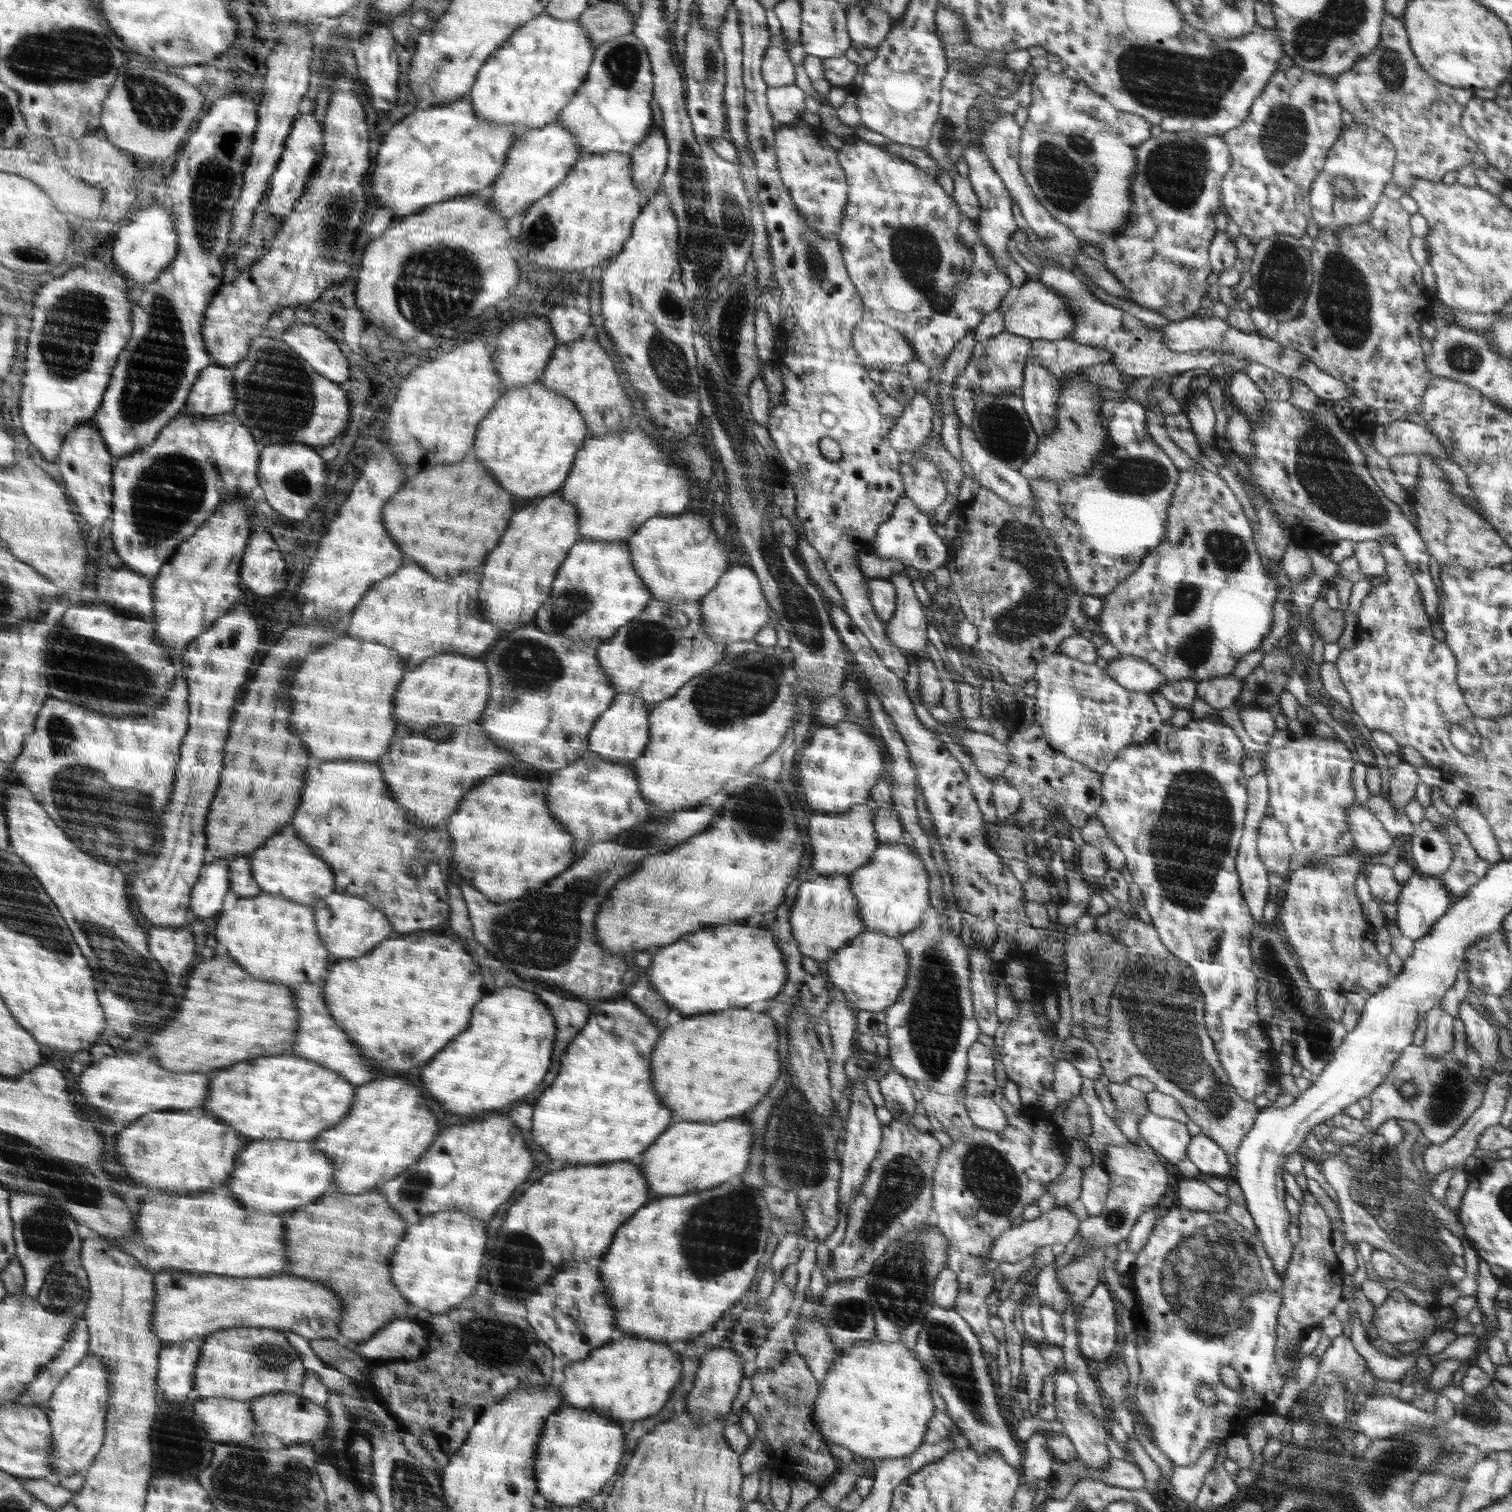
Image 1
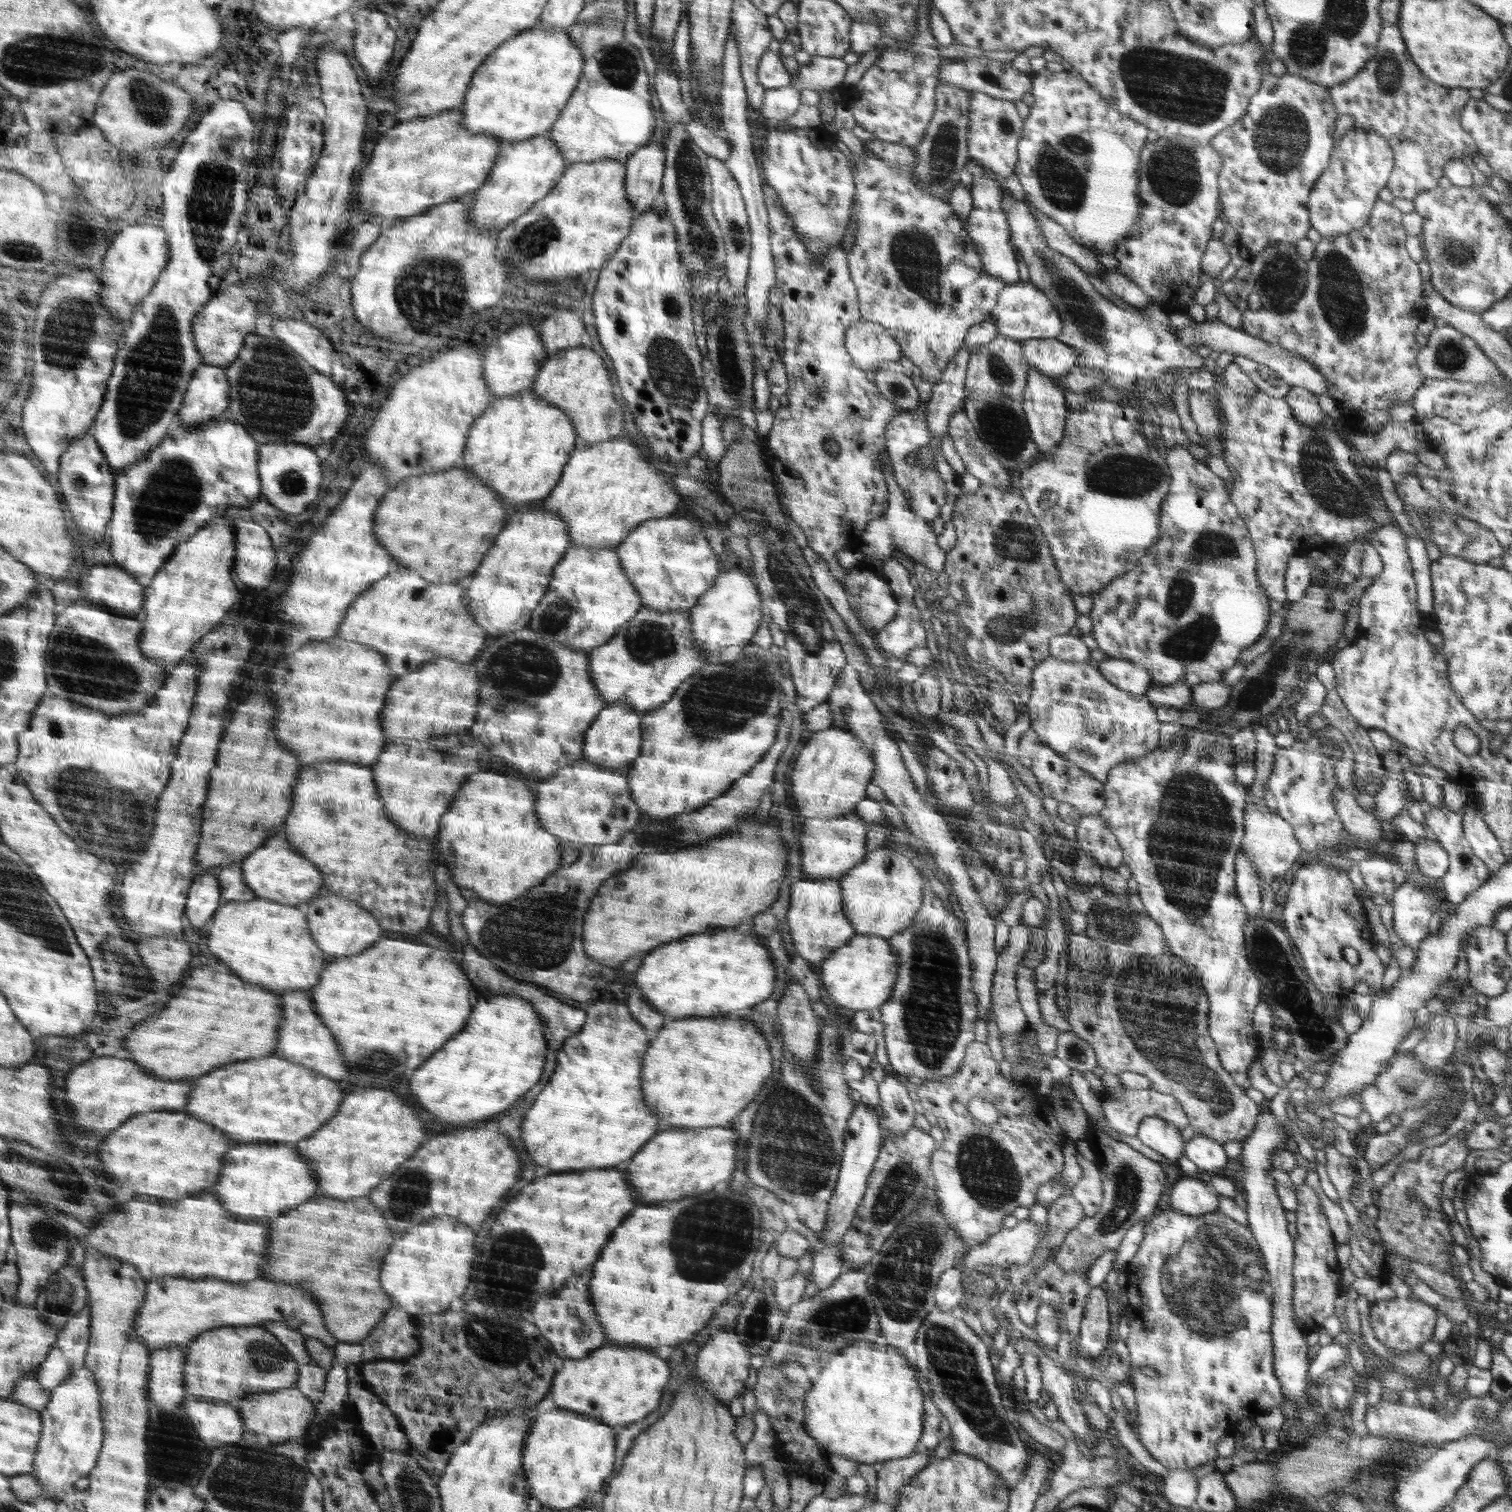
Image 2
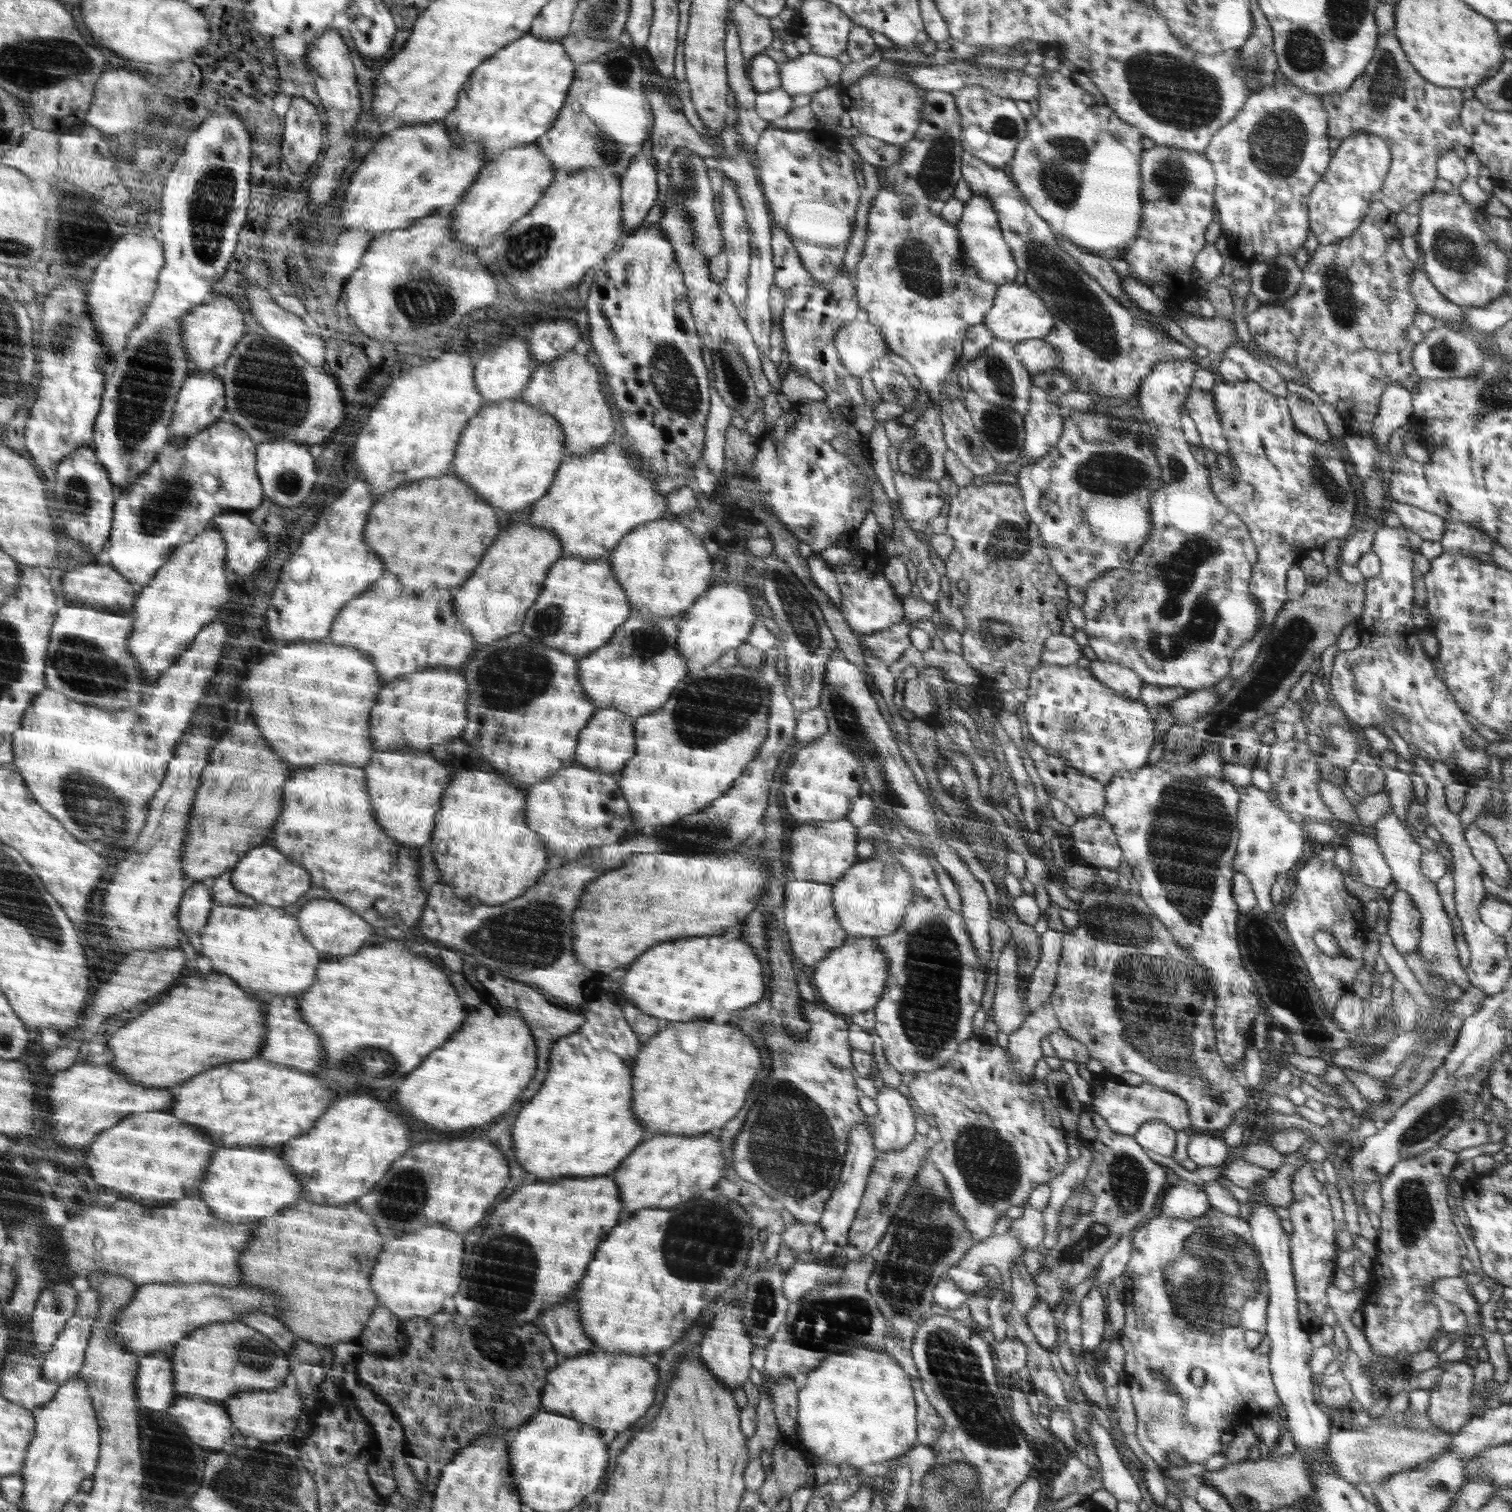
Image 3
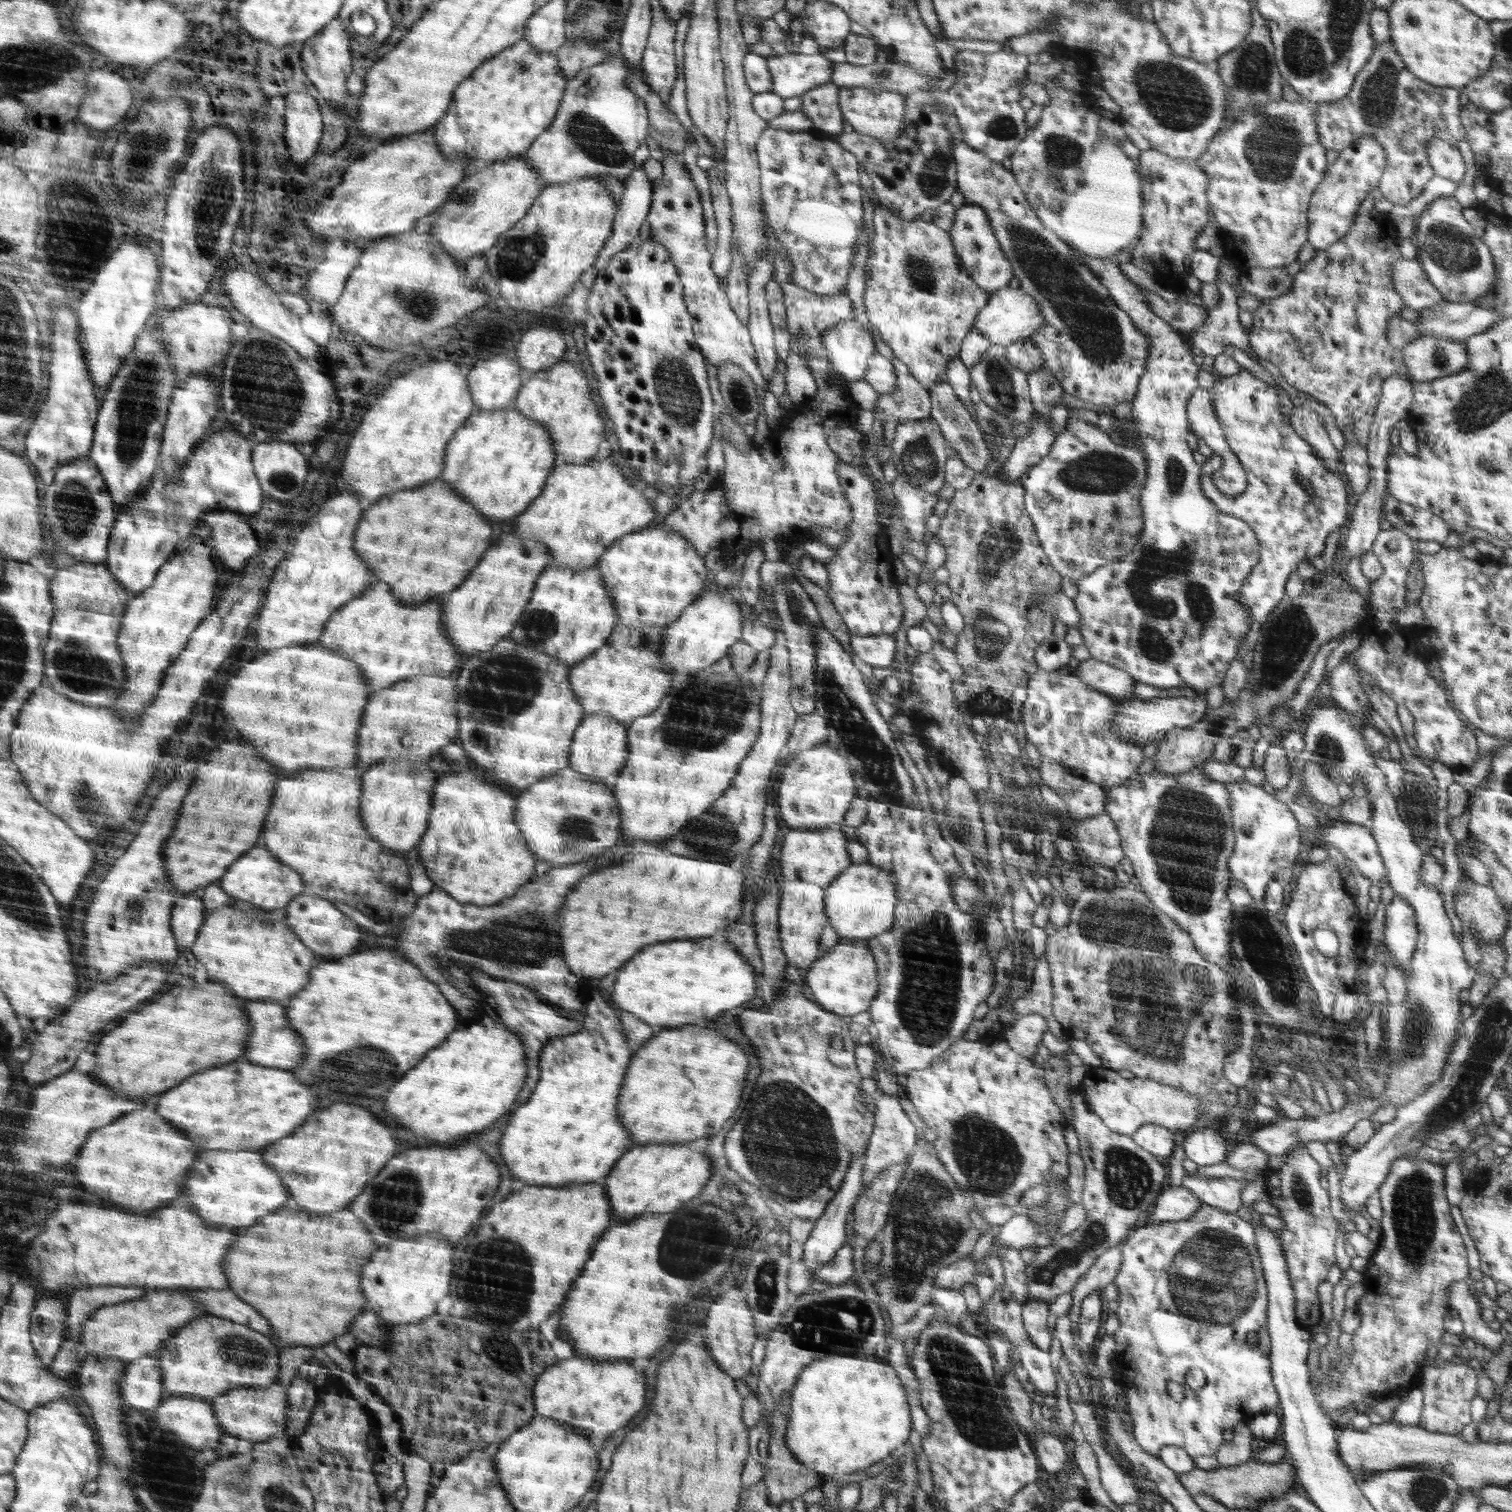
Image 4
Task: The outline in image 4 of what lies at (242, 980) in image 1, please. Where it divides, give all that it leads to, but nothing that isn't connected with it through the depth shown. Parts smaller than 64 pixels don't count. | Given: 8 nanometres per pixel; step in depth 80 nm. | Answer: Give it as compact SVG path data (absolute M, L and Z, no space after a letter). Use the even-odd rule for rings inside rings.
M185 978L160 1000L136 1014L129 1013L118 1028L100 1040L92 1074L96 1074L100 1082L108 1082L112 1090L120 1090L120 1094L149 1098L178 1086L188 1076L242 1058L250 1032L248 1016L244 1010L240 1014L244 1000L240 1004L240 1000L226 990L228 986L220 984L222 982L196 986L192 978Z

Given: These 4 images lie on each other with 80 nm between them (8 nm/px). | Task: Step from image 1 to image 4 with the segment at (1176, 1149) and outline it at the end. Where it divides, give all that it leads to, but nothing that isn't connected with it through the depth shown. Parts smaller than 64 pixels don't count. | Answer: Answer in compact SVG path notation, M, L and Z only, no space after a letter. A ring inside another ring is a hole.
M1144 1124L1134 1134L1132 1140L1157 1158L1169 1157L1174 1150L1174 1133L1165 1126Z

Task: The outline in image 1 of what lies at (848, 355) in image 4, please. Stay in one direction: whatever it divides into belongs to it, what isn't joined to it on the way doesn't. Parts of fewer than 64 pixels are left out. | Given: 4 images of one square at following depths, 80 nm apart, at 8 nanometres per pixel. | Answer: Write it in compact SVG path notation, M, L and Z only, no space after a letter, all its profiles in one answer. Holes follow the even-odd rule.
M862 319L854 328L855 350L862 359L862 367L870 370L887 370L889 366L906 365L916 361L906 339L896 329L874 319Z

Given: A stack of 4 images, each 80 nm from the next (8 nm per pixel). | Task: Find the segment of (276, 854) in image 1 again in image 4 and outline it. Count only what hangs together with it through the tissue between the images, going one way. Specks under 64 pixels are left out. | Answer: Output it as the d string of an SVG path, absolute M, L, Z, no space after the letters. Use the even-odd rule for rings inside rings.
M256 844L238 858L227 872L219 878L219 887L232 898L249 902L257 910L269 913L276 908L284 908L305 890L305 883L299 871L280 861L267 847Z

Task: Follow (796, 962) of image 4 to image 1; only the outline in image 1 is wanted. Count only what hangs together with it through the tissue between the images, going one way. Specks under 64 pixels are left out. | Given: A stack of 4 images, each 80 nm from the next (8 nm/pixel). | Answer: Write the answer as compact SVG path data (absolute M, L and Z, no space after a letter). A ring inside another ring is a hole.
M844 874L819 876L812 882L801 883L789 921L800 952L809 959L824 962L865 931L849 875Z

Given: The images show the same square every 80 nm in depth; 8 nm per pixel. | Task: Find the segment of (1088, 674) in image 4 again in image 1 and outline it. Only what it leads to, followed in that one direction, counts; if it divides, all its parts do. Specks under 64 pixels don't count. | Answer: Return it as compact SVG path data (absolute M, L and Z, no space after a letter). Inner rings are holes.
M1123 656L1109 661L1105 673L1128 691L1154 692L1168 683L1167 678L1147 660L1134 656Z

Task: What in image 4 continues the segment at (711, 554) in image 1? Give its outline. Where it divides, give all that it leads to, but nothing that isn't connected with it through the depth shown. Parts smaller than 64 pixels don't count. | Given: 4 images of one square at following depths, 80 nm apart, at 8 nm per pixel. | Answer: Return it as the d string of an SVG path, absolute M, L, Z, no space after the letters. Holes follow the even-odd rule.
M654 524L610 546L597 561L603 582L618 607L619 622L624 626L667 626L698 599L706 582L704 560L690 539L663 524Z

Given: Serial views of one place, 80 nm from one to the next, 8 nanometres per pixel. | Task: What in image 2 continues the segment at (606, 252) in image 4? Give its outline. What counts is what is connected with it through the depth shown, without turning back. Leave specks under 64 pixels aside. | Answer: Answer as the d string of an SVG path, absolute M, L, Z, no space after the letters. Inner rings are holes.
M649 142L648 146L643 146L628 157L626 190L635 208L635 218L654 206L655 199L662 194L664 169L665 149L662 142Z

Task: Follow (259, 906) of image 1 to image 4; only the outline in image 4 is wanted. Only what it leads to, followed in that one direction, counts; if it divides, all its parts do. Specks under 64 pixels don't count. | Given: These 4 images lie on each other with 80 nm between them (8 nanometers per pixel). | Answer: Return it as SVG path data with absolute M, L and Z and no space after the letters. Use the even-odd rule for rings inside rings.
M230 907L216 909L212 914L206 916L202 926L199 927L198 936L190 948L195 958L204 965L204 968L206 968L206 974L208 976L207 980L210 980L210 982L214 982L214 980L216 980L216 982L222 982L224 986L230 986L232 990L236 990L236 996L240 996L240 998L248 998L248 1000L274 1001L286 1004L296 992L300 992L300 990L304 988L304 984L306 984L308 980L311 980L310 972L312 966L314 966L314 951L294 933L290 927L290 923L287 922L287 919L276 921L271 920L269 918L269 913L259 910L255 912L242 911Z

